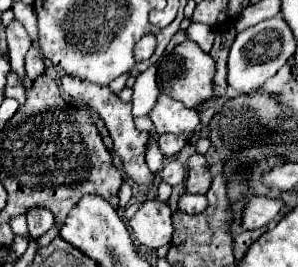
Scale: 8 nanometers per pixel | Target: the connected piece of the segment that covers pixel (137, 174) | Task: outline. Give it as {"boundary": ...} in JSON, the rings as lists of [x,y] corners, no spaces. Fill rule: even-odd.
{"boundary":[[[61,76],[61,90],[73,98],[73,100],[79,100],[83,104],[87,104],[89,108],[93,108],[95,112],[99,112],[99,116],[105,120],[105,126],[113,138],[113,144],[115,144],[115,152],[121,156],[123,160],[123,170],[127,172],[127,176],[133,180],[133,182],[139,182],[139,184],[151,184],[153,182],[153,172],[147,168],[145,164],[145,144],[147,144],[147,132],[141,132],[135,128],[135,122],[133,122],[133,114],[131,114],[131,104],[125,104],[117,98],[117,94],[113,94],[107,86],[99,86],[99,84],[93,84],[93,82],[85,82],[85,80],[79,80],[79,78],[73,78],[73,76]]]}

